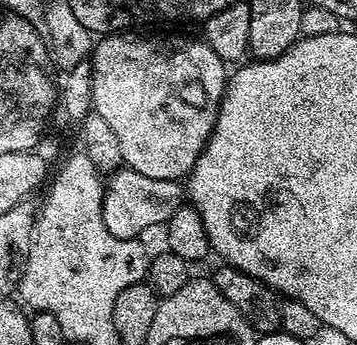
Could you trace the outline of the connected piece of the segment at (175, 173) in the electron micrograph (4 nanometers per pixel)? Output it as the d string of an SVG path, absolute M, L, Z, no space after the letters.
M106 35L93 46L90 61L93 112L99 113L112 127L120 142L125 168L148 175L148 179L189 178L206 140L214 132L218 104L222 102L228 80L227 62L222 61L204 39L130 36L134 35Z

